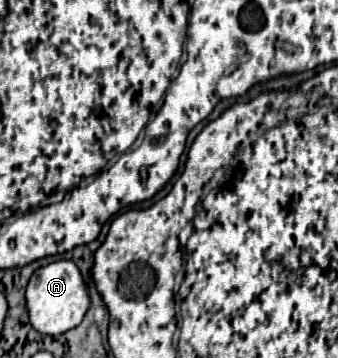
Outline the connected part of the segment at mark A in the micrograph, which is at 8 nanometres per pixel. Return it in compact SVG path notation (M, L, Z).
M57 260L33 272L27 284L27 310L31 326L41 334L63 334L81 324L89 308L89 294L79 274L79 268L71 260Z

